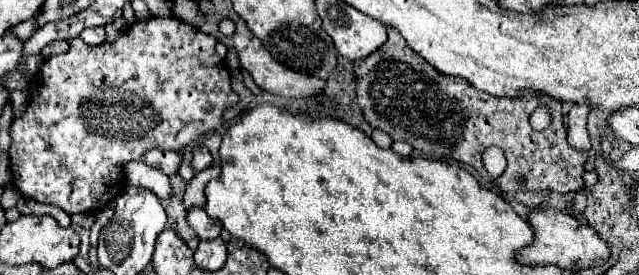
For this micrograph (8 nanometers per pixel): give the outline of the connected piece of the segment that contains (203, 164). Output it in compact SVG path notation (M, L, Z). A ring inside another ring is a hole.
M206 145L194 147L192 155L194 155L194 157L192 157L192 167L194 167L194 171L202 171L202 169L206 169L206 167L212 163L212 155L210 155L210 151L208 151Z

